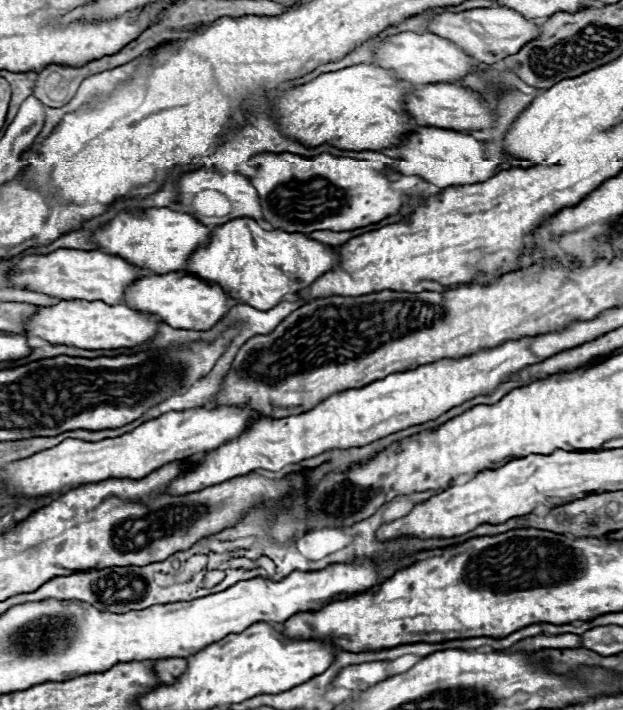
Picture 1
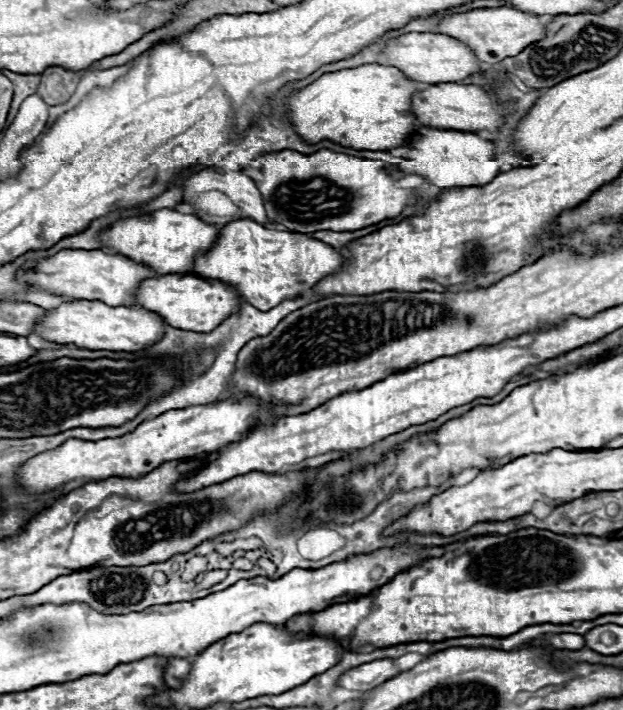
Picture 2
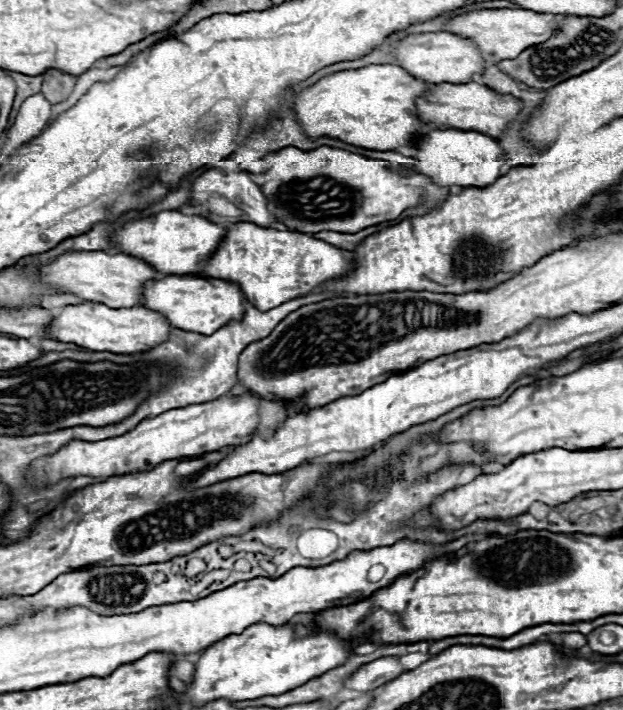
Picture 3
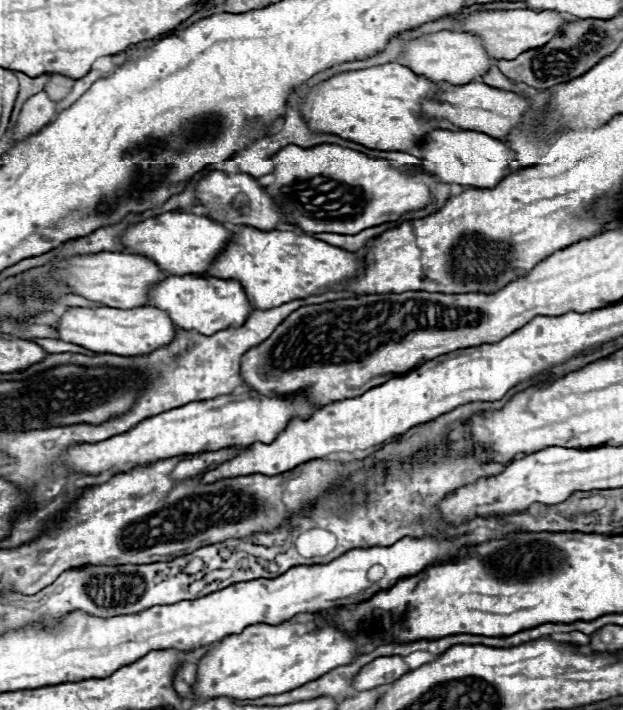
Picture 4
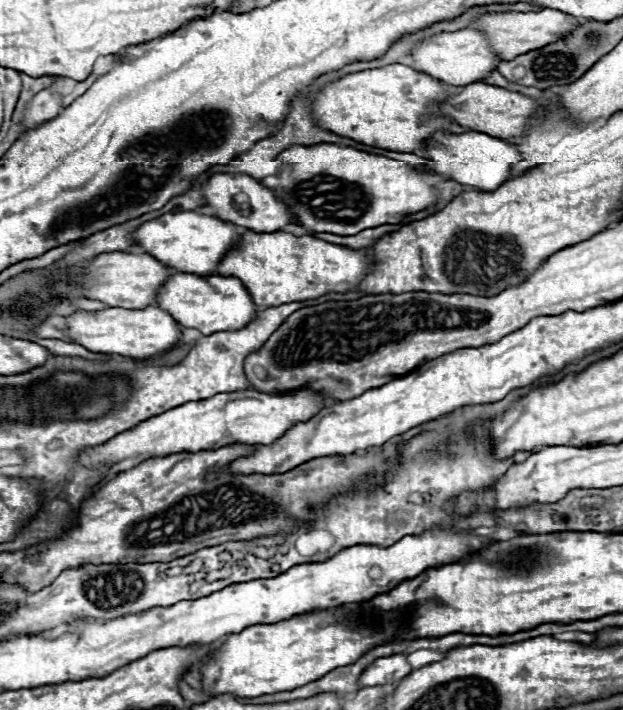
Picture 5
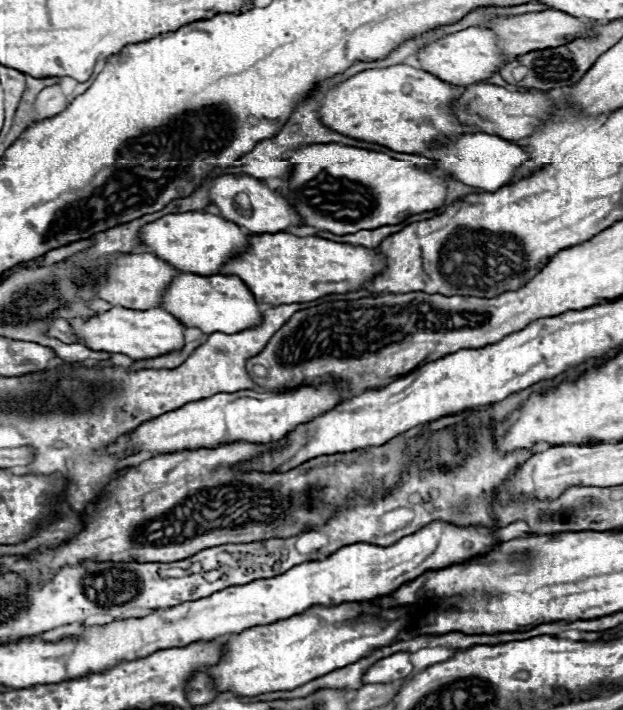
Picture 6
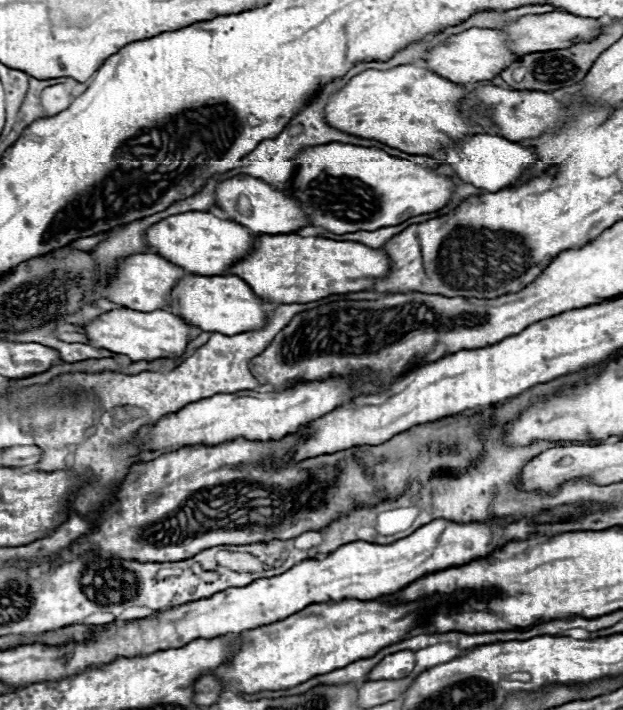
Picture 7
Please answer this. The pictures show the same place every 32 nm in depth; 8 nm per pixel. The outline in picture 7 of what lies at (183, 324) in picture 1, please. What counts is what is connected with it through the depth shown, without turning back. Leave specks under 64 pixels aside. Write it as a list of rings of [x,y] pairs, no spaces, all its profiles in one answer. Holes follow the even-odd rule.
[[[188,274],[182,276],[172,292],[170,292],[170,304],[168,312],[180,316],[186,324],[198,326],[202,332],[222,332],[222,334],[240,334],[248,330],[258,330],[266,324],[266,312],[276,308],[276,304],[262,302],[252,288],[238,276],[234,274],[224,274],[224,276],[198,276],[198,274]]]

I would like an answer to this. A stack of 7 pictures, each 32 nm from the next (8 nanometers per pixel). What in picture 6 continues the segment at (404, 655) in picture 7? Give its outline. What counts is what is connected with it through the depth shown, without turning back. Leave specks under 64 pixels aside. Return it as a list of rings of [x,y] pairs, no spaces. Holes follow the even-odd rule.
[[[396,652],[392,656],[386,656],[372,664],[366,674],[362,676],[362,684],[374,684],[374,682],[394,682],[402,680],[412,674],[410,654],[408,652]]]

